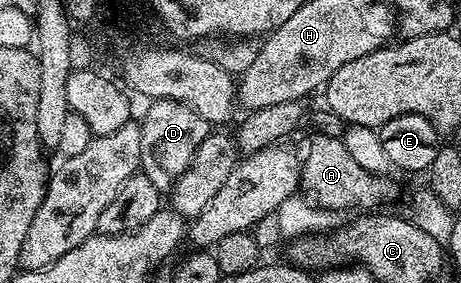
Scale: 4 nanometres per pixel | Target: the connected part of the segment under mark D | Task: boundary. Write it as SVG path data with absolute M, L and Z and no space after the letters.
M156 100L149 105L146 117L140 120L140 171L152 178L152 186L160 190L173 189L174 183L184 175L194 161L200 142L209 136L212 126L192 106L175 100Z

